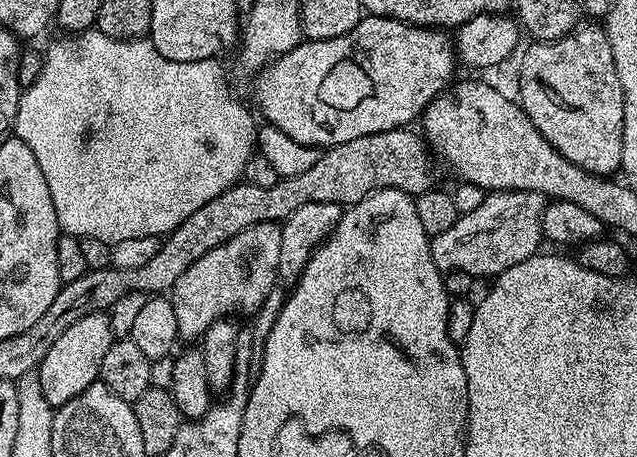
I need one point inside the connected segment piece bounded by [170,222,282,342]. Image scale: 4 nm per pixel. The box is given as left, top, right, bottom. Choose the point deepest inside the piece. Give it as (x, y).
(235, 279)

